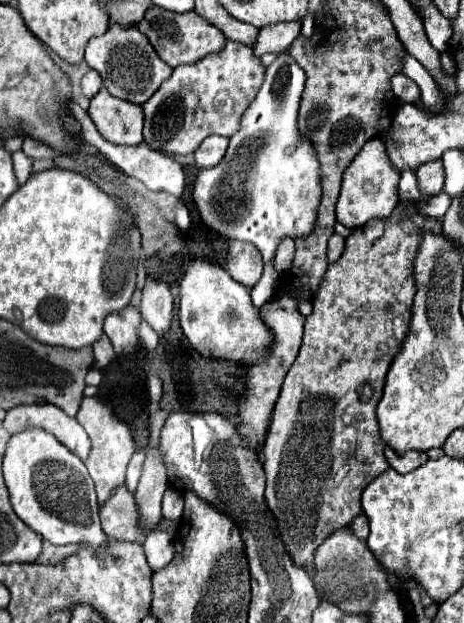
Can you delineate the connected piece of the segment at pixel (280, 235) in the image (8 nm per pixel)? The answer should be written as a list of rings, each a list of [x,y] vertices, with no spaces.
[[[281,53],[277,61],[265,71],[265,81],[255,101],[243,113],[241,129],[229,139],[225,157],[221,159],[219,165],[211,169],[199,169],[191,191],[191,199],[199,211],[199,217],[211,231],[229,241],[251,243],[261,251],[264,261],[263,274],[250,293],[257,309],[260,309],[277,291],[279,275],[273,262],[279,243],[285,237],[291,237],[293,241],[309,237],[313,233],[313,225],[321,203],[321,165],[317,163],[317,151],[313,149],[309,139],[301,137],[301,131],[297,129],[299,99],[303,85],[305,85],[303,69],[287,53]]]

